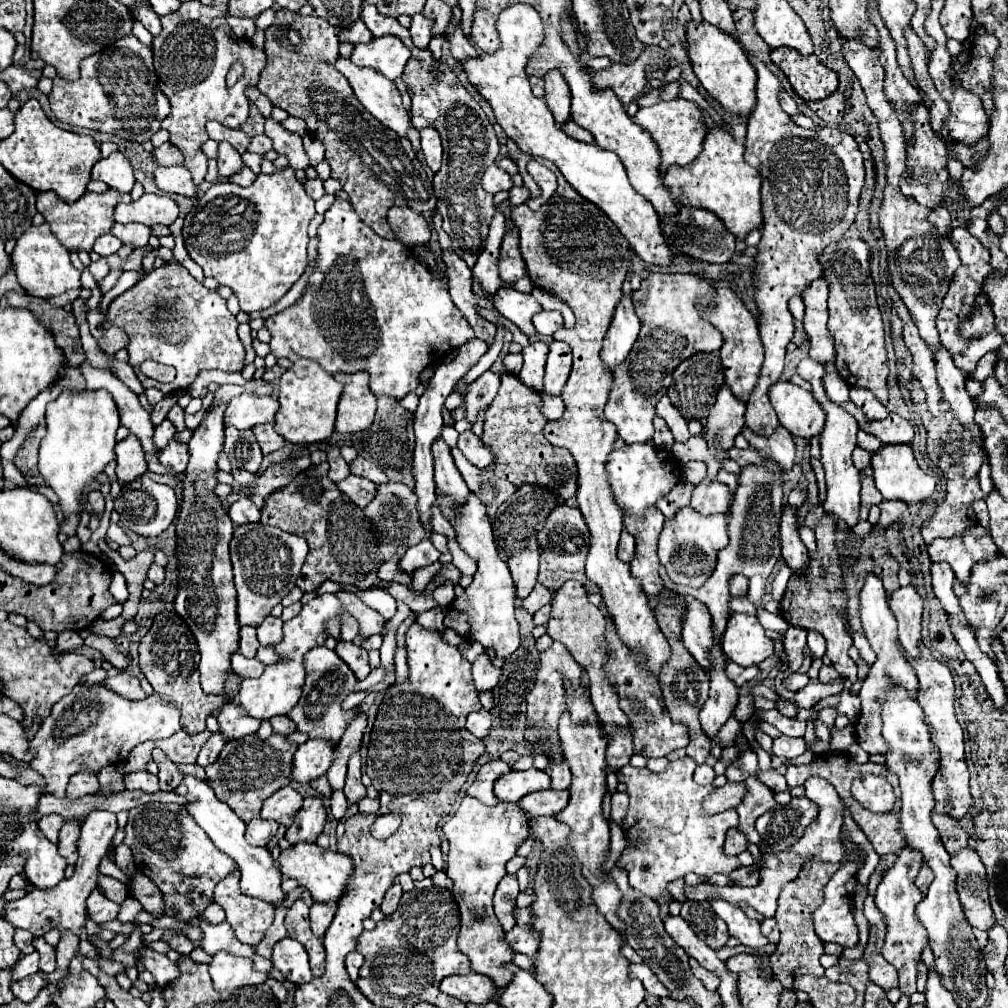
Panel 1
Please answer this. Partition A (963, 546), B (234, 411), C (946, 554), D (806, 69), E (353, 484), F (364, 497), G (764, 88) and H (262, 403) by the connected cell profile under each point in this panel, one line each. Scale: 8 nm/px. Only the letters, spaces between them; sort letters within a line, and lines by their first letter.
A C
B H
D
E F
G

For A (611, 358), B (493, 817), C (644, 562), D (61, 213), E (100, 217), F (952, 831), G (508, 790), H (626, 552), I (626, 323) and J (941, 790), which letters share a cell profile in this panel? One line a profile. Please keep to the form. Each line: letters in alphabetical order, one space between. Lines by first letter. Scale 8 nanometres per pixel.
A I
B
C
D E
F
G
H
J

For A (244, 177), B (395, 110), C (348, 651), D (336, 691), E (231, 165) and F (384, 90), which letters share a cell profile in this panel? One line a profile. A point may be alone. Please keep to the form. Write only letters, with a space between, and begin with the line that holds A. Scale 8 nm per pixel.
A
B F
C
D
E

